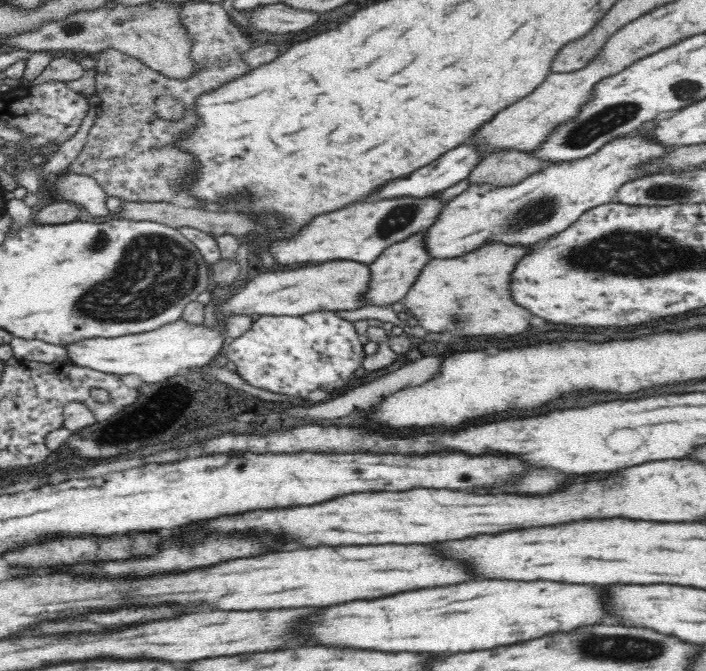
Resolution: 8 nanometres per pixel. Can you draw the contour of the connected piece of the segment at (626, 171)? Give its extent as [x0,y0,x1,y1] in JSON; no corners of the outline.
[423,120,676,258]

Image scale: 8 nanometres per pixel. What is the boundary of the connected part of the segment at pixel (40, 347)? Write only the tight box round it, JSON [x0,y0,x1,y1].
[9,337,69,364]

